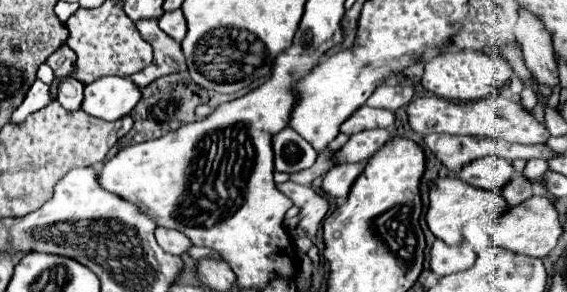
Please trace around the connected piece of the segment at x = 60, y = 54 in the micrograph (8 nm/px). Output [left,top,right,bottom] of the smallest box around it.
[47,45,77,99]

